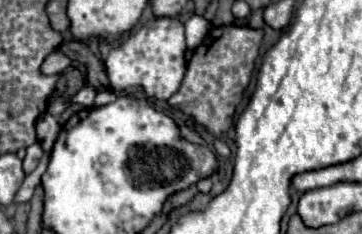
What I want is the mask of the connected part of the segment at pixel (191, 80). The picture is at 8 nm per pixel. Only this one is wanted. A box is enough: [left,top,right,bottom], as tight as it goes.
[167,24,263,136]

